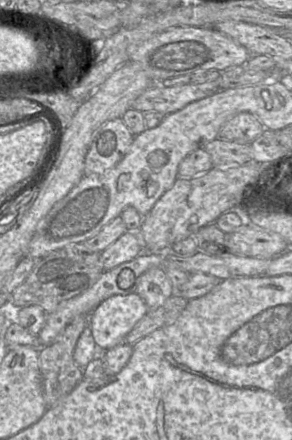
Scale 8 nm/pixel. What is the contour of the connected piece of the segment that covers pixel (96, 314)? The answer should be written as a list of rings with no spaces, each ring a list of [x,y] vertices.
[[[137,293],[114,295],[101,302],[89,316],[100,352],[124,343],[126,335],[147,312],[147,305]]]

